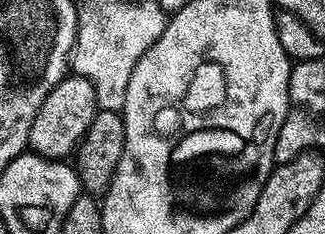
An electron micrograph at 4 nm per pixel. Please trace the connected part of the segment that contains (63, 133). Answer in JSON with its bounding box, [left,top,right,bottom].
[28,73,98,160]

